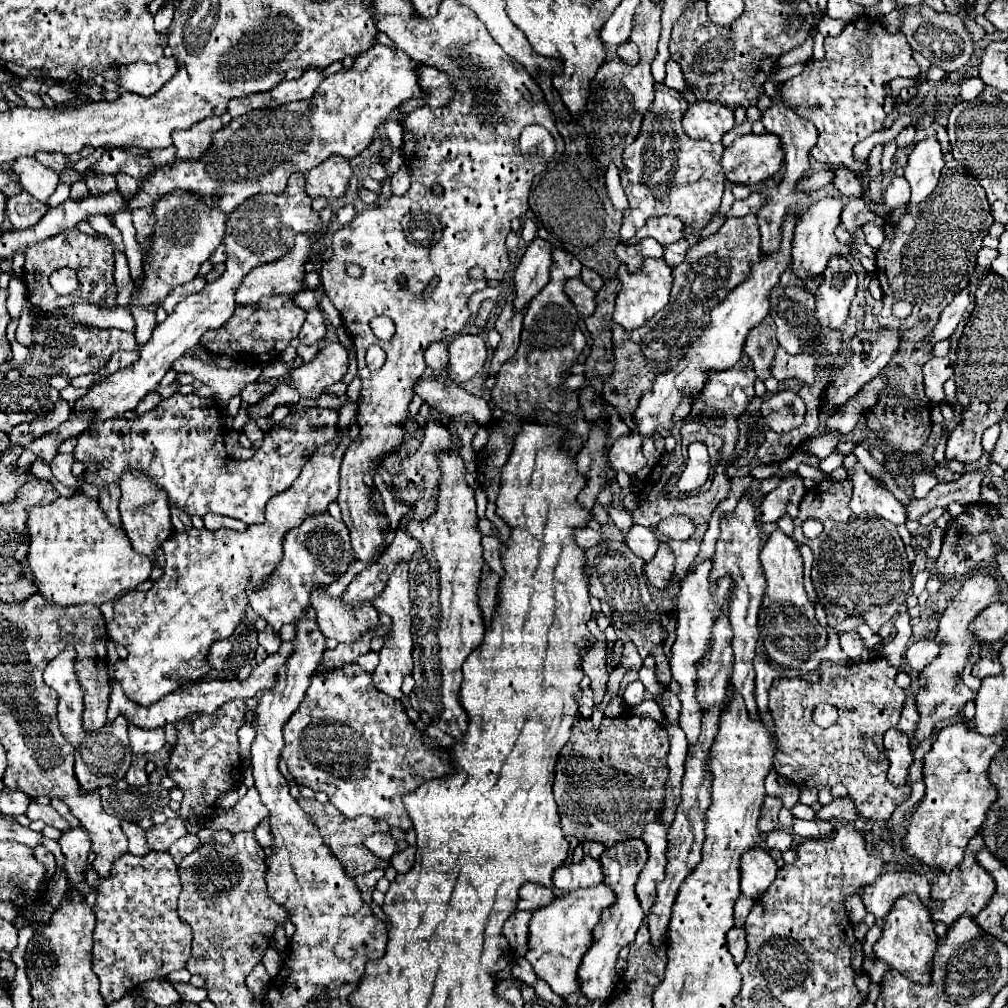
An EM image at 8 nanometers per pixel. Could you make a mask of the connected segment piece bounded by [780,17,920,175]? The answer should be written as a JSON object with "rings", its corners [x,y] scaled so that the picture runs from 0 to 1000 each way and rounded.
{"rings":[[[853,17],[837,27],[837,31],[831,37],[821,37],[817,41],[819,57],[815,61],[804,59],[798,64],[798,70],[792,76],[782,78],[774,86],[776,99],[784,104],[797,117],[804,119],[812,127],[812,142],[804,150],[808,158],[817,162],[819,166],[841,166],[849,174],[853,174],[859,168],[859,162],[849,160],[845,156],[845,148],[851,140],[859,138],[867,130],[873,130],[877,126],[877,96],[879,90],[875,88],[877,82],[883,82],[887,76],[909,76],[913,72],[913,64],[905,57],[903,43],[897,33],[881,33],[873,19],[865,17]]]}

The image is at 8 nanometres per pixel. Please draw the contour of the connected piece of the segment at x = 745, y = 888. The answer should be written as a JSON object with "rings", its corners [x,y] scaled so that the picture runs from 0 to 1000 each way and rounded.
{"rings":[[[748,840],[734,852],[734,884],[738,890],[754,890],[770,872],[770,854],[760,842]]]}

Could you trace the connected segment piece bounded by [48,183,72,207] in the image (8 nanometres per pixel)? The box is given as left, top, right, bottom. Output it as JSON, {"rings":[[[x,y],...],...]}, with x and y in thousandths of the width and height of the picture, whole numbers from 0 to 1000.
{"rings":[[[60,182],[58,188],[52,191],[52,197],[48,197],[48,205],[54,205],[54,203],[63,201],[69,195],[69,184],[71,182]]]}

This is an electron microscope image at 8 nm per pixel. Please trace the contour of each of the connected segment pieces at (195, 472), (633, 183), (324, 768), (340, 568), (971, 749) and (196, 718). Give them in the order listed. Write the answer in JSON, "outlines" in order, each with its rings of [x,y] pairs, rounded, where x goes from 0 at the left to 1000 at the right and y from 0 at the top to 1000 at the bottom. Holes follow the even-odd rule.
{"outlines":[[[[173,390],[171,394],[161,396],[155,406],[151,406],[151,408],[139,412],[135,417],[120,414],[108,416],[101,420],[101,422],[93,422],[93,424],[89,426],[89,430],[83,430],[83,432],[77,434],[77,441],[75,441],[75,445],[73,445],[73,453],[75,453],[77,457],[81,457],[83,463],[85,463],[85,467],[83,467],[83,471],[81,471],[81,479],[87,479],[87,481],[93,481],[93,483],[105,483],[105,485],[107,485],[111,479],[117,481],[121,469],[125,469],[125,467],[143,469],[143,471],[147,471],[161,487],[165,487],[169,501],[177,501],[177,505],[181,505],[181,507],[187,509],[188,513],[192,513],[192,511],[202,513],[204,509],[214,509],[214,511],[226,511],[226,513],[232,513],[232,515],[238,515],[238,517],[242,517],[242,519],[246,519],[246,521],[254,521],[254,519],[260,519],[260,517],[262,517],[262,503],[264,503],[266,495],[270,495],[272,491],[280,489],[282,485],[286,485],[286,483],[290,481],[290,477],[298,471],[298,465],[302,463],[302,457],[306,457],[306,449],[310,449],[310,445],[313,445],[313,441],[321,441],[321,438],[329,438],[329,434],[333,434],[333,424],[335,424],[335,420],[331,420],[331,422],[315,422],[315,420],[313,420],[315,414],[333,414],[333,416],[335,416],[335,408],[333,408],[333,406],[308,404],[306,408],[304,408],[304,406],[302,406],[302,408],[294,408],[294,410],[290,412],[290,422],[284,422],[284,420],[280,418],[280,420],[276,420],[274,424],[270,424],[268,430],[264,430],[264,434],[262,434],[260,443],[256,445],[256,449],[254,449],[248,457],[238,457],[238,455],[230,455],[230,453],[226,455],[226,449],[224,449],[224,445],[222,445],[220,414],[222,414],[220,404],[218,404],[212,396],[198,396],[198,394],[194,394],[194,392],[179,392],[179,390]]],[[[651,82],[649,86],[651,96],[639,114],[635,134],[619,148],[619,164],[623,170],[617,172],[617,186],[625,199],[615,226],[616,236],[620,238],[628,236],[643,215],[651,213],[677,215],[681,223],[688,225],[688,231],[694,232],[712,209],[718,191],[718,172],[714,168],[718,144],[685,138],[675,122],[683,108],[677,92],[663,88],[659,82]]],[[[347,658],[337,664],[312,668],[310,678],[304,686],[302,695],[292,705],[288,715],[282,719],[282,743],[280,753],[286,759],[286,765],[296,779],[304,779],[312,785],[321,785],[327,791],[327,797],[343,811],[365,809],[371,813],[381,813],[387,820],[395,820],[401,826],[409,822],[409,813],[399,799],[399,791],[413,785],[419,777],[442,771],[450,767],[450,757],[442,743],[435,739],[433,733],[421,729],[403,709],[403,703],[397,695],[377,688],[369,676],[369,668],[361,666],[357,660]],[[331,719],[345,719],[347,725],[331,725]],[[319,737],[319,757],[308,755],[310,741]]],[[[327,509],[310,511],[298,523],[292,523],[282,533],[282,553],[268,570],[268,576],[258,586],[246,586],[248,602],[266,616],[270,626],[278,630],[280,620],[292,618],[304,604],[310,584],[325,582],[337,570],[343,568],[351,549],[347,545],[345,523],[339,517],[327,513]]],[[[954,715],[933,723],[923,747],[917,749],[917,779],[919,789],[905,809],[897,842],[921,856],[931,858],[935,864],[944,864],[952,858],[960,834],[972,824],[980,801],[988,795],[988,781],[980,775],[980,763],[986,749],[996,741],[996,727],[976,731],[966,721]]],[[[226,695],[222,701],[218,701],[214,707],[192,707],[190,711],[183,711],[183,715],[175,715],[177,725],[177,737],[173,739],[169,753],[165,757],[167,771],[183,785],[183,793],[177,805],[177,811],[167,813],[163,818],[149,820],[145,824],[145,834],[153,844],[167,844],[169,838],[183,830],[187,822],[183,818],[188,814],[188,811],[194,813],[208,813],[212,807],[208,807],[210,801],[214,801],[214,795],[218,789],[234,783],[236,771],[238,771],[238,749],[236,749],[236,729],[234,725],[242,719],[244,709],[244,697],[238,695]]]]}

